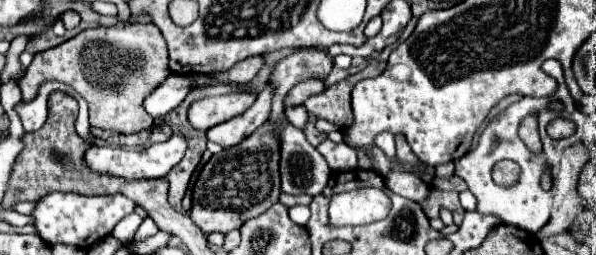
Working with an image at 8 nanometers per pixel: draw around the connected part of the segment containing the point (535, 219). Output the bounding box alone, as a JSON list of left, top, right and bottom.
[454,97,574,233]

